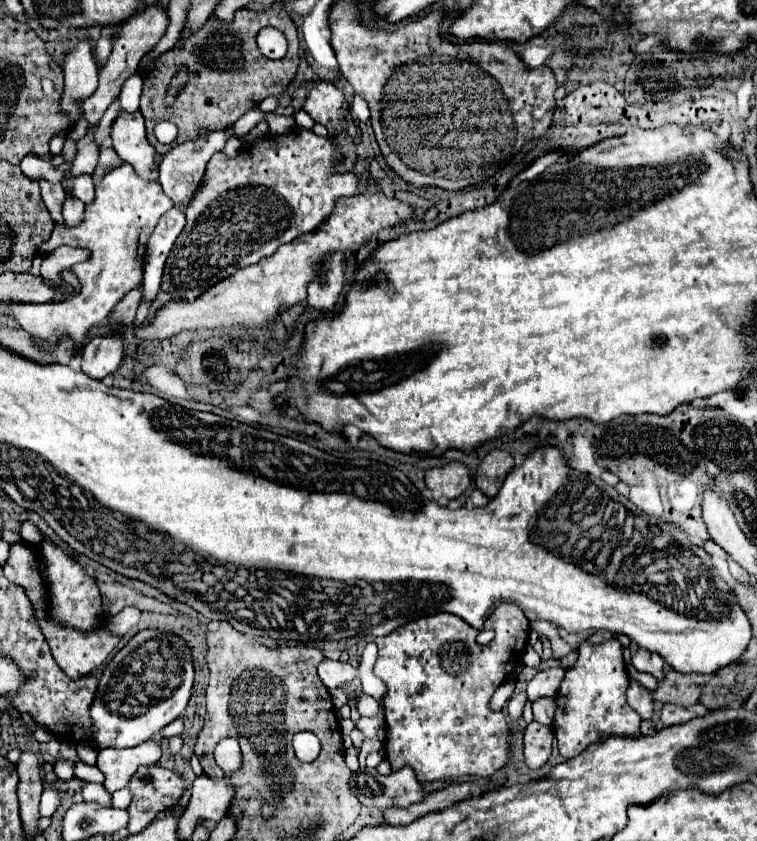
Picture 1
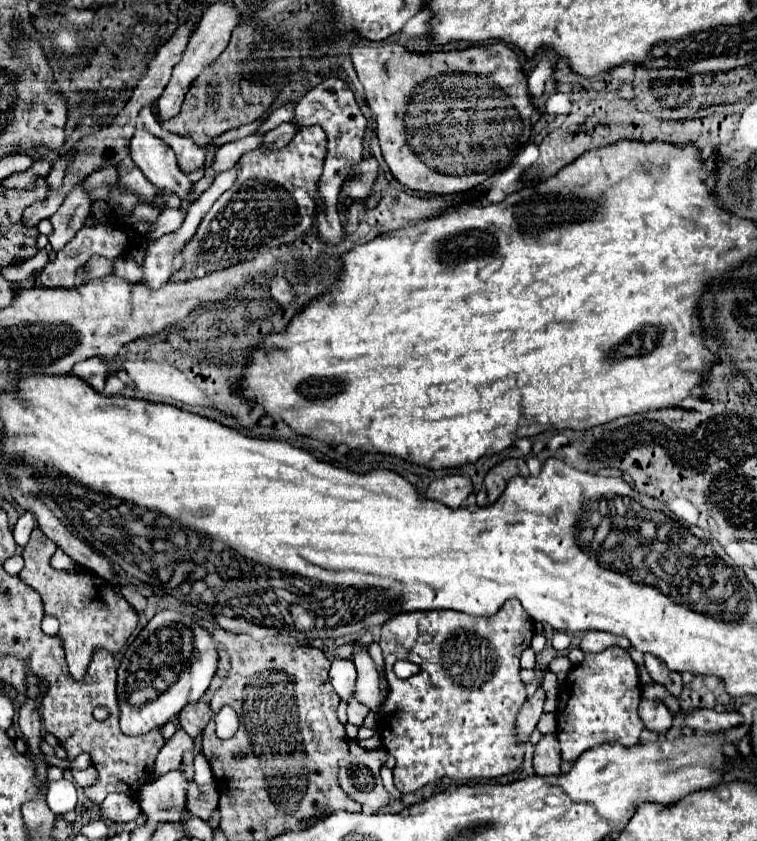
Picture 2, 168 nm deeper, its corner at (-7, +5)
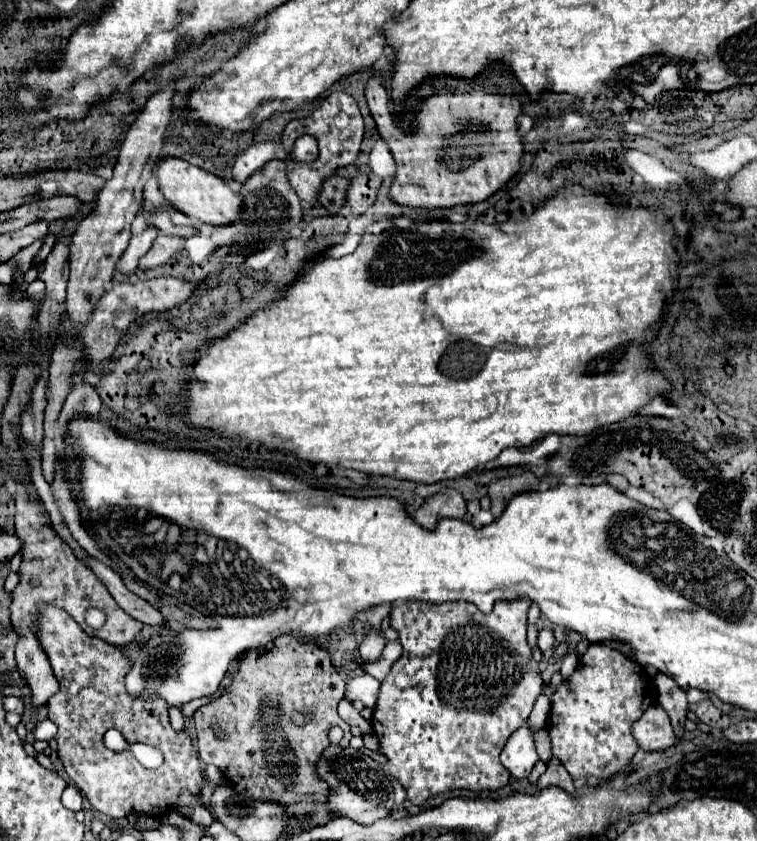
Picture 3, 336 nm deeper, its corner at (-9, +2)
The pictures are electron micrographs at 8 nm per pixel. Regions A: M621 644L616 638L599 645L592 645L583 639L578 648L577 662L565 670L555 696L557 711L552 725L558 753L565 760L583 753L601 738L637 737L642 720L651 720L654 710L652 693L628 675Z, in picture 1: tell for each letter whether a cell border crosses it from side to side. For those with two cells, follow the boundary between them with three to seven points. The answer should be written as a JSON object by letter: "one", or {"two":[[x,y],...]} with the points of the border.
{"A":{"two":[[630,678],[625,692],[626,701],[642,719]]}}

